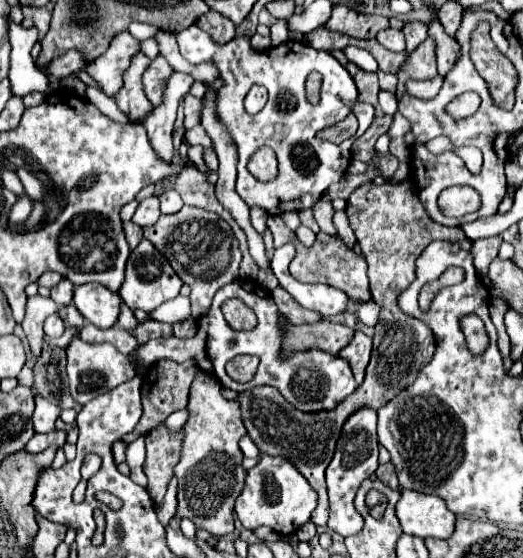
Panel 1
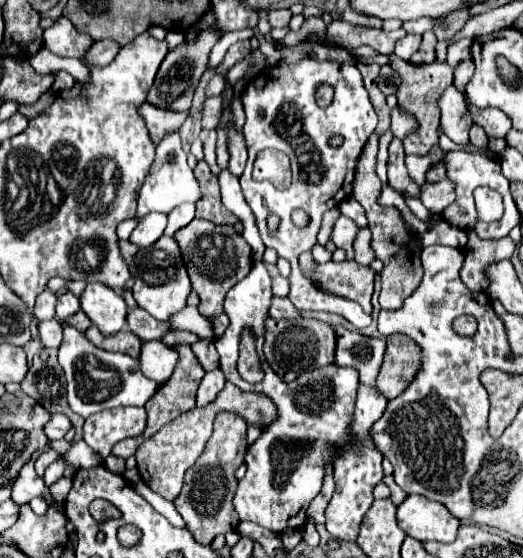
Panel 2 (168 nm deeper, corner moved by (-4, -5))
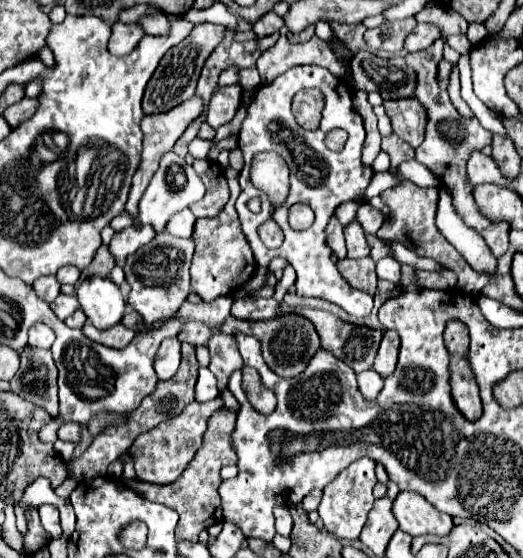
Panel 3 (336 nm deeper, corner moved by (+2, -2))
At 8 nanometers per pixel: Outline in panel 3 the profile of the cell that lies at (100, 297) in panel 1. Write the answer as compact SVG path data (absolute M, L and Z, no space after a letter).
M87 277L77 289L77 299L87 319L99 329L113 327L125 315L125 299L111 279Z

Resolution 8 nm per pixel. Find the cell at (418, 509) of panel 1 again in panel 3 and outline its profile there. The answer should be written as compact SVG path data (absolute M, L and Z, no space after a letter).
M401 491L393 501L393 515L399 523L399 529L417 537L417 535L437 535L445 537L453 529L453 519L437 511L427 499L419 493Z

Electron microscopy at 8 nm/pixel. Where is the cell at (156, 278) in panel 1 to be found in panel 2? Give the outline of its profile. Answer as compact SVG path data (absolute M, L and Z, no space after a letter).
M161 236L153 246L139 250L133 260L129 262L131 278L133 278L133 296L137 300L137 306L147 310L157 320L169 320L175 312L185 308L185 300L191 292L191 282L181 258L181 250L177 246L175 238Z

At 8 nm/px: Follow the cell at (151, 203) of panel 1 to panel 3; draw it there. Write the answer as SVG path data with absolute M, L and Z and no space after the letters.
M131 225L123 231L117 231L115 237L109 243L111 253L115 255L117 263L123 263L123 259L131 253L135 253L139 247L149 243L155 237L155 229L151 225Z

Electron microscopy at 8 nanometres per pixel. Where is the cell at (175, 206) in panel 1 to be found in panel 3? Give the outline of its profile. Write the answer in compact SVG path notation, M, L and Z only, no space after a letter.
M183 209L179 213L175 213L169 223L165 225L165 231L175 235L175 237L191 237L191 231L193 231L193 223L195 223L195 217L189 209Z

